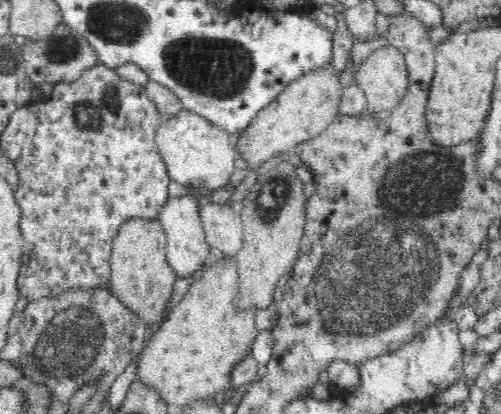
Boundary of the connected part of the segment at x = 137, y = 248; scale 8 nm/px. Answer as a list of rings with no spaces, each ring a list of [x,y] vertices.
[[[142,215],[124,219],[112,239],[110,289],[124,305],[132,307],[146,324],[159,319],[163,304],[170,299],[176,280],[166,262],[166,244],[166,233],[159,217]]]

